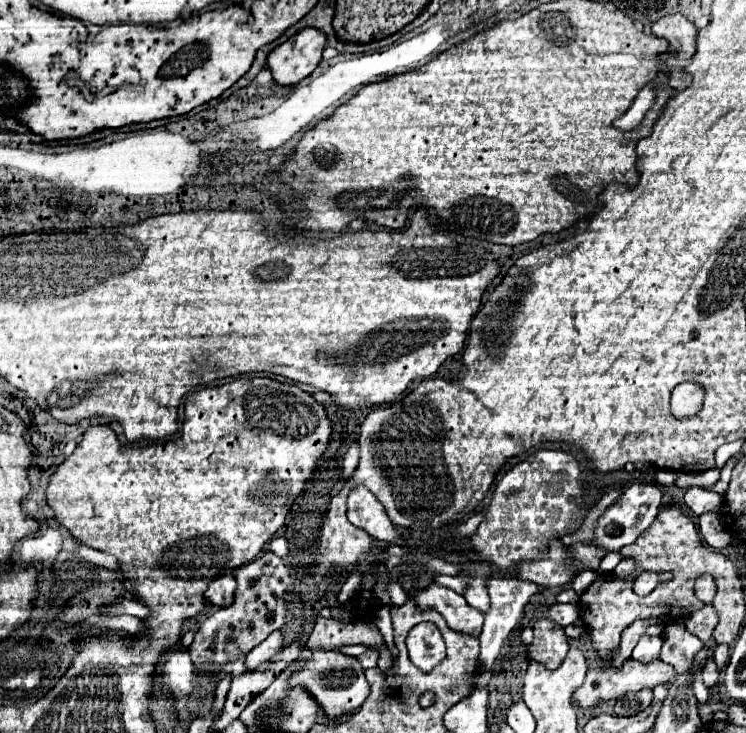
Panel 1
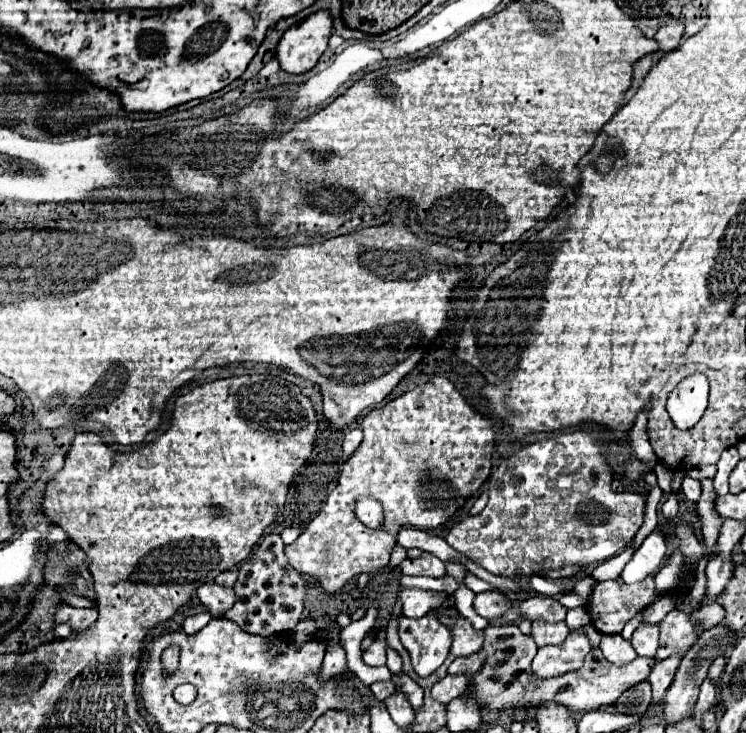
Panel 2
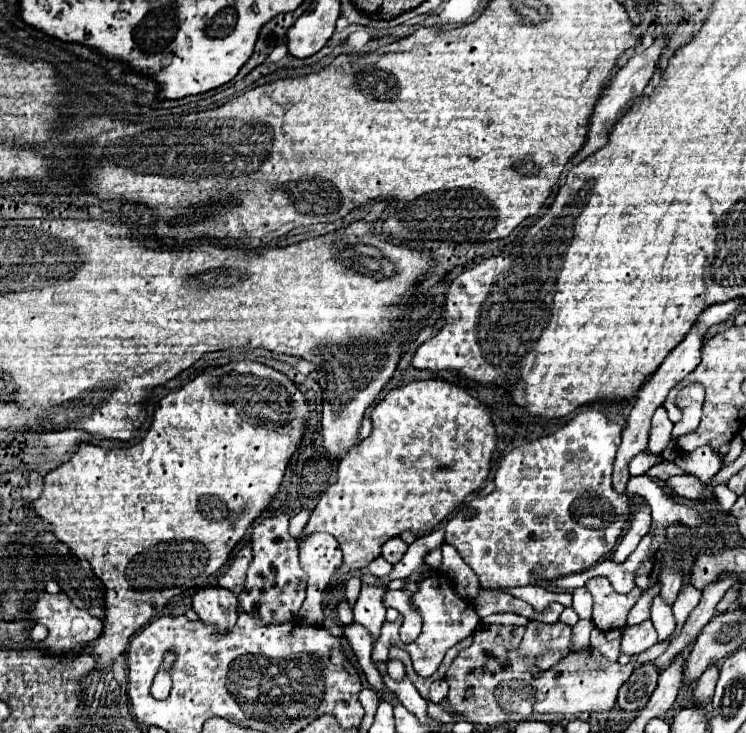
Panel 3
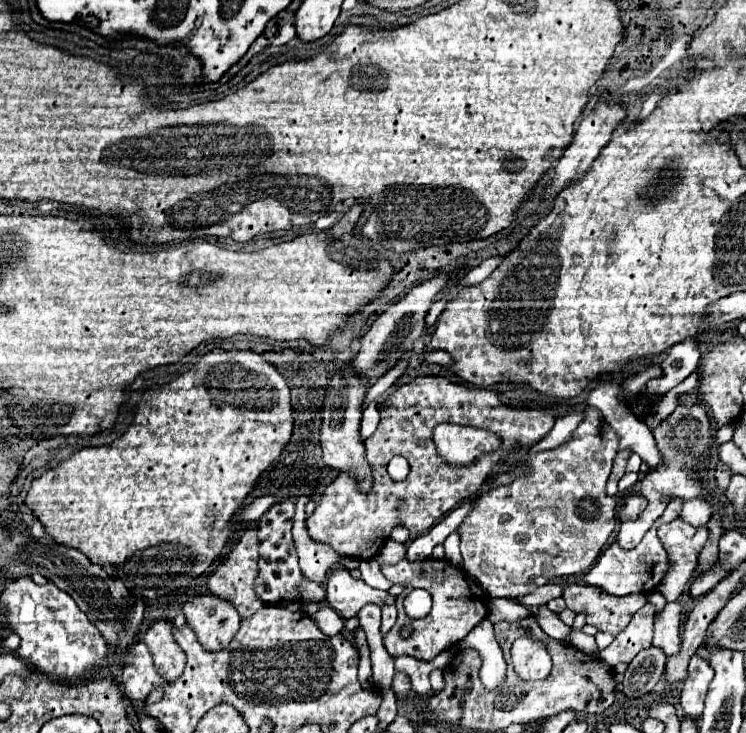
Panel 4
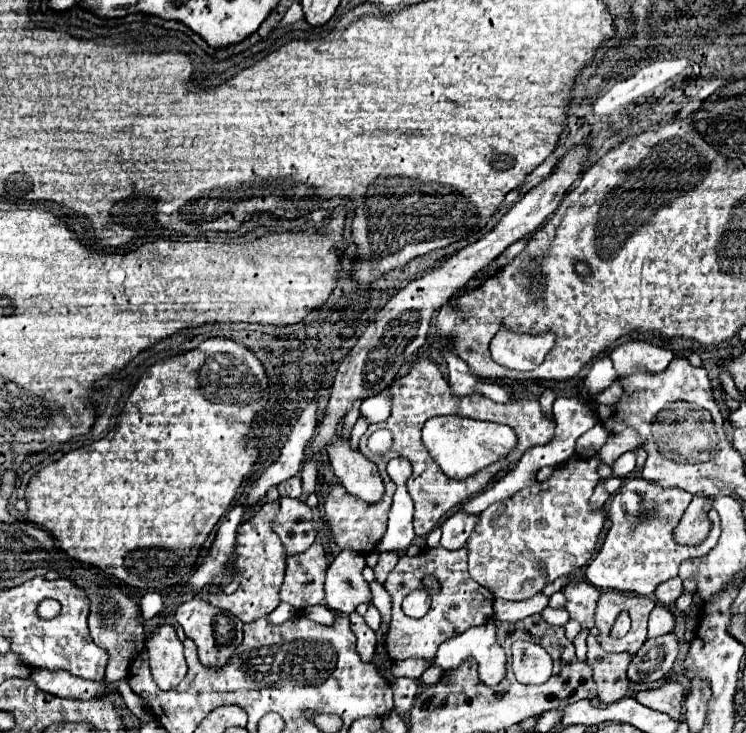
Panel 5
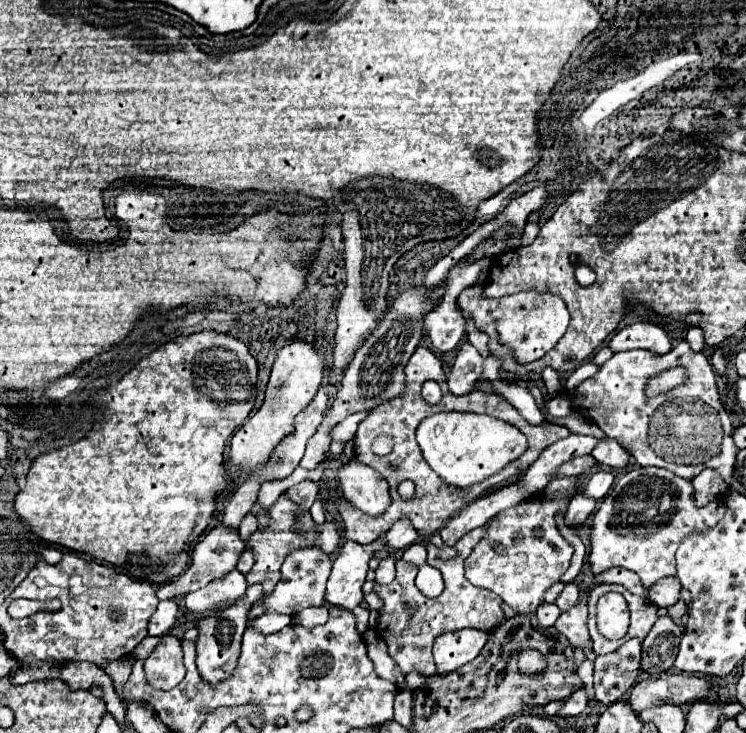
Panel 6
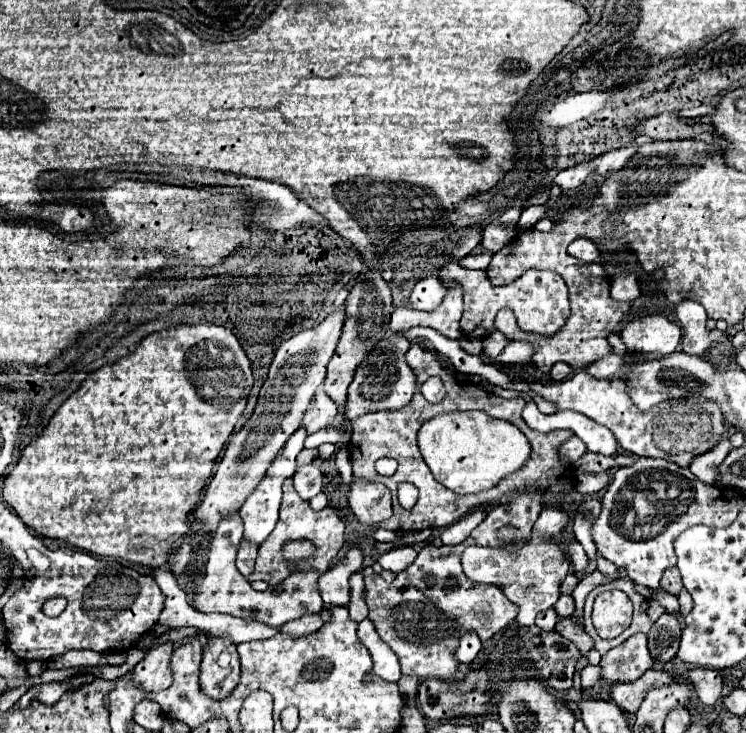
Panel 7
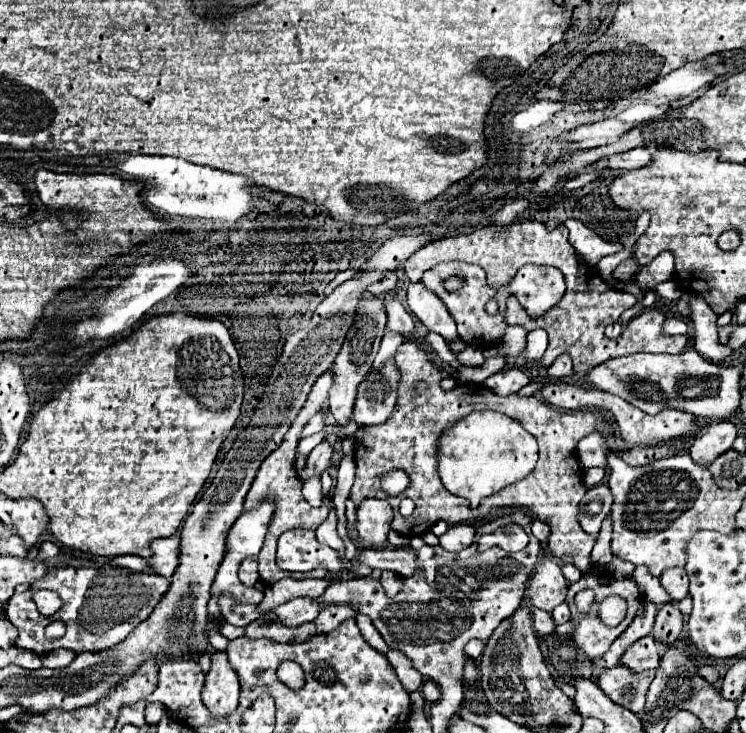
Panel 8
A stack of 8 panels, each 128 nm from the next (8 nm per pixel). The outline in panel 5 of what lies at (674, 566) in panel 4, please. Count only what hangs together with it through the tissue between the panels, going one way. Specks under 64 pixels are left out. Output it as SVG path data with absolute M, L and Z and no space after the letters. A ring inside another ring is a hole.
M700 496L692 498L680 524L674 528L674 538L678 544L696 546L706 540L706 534L710 532L710 520L708 520L710 502L712 502L710 498L700 498ZM672 578L666 582L662 582L656 592L654 598L660 600L662 604L672 604L676 602L676 598L682 594L682 578Z

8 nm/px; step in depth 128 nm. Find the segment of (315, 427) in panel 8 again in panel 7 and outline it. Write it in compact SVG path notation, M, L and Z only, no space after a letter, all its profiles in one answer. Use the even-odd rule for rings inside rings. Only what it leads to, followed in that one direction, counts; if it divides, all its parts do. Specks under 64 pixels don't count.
M300 428L296 430L290 440L286 442L286 446L282 448L282 454L278 454L278 458L272 462L272 466L268 468L266 478L254 488L254 492L246 498L246 502L240 508L240 516L244 520L244 538L252 540L254 544L264 542L270 532L274 530L276 522L278 522L278 508L280 508L280 500L282 500L282 482L286 478L290 478L296 472L296 454L304 448L304 438L306 438L306 430Z

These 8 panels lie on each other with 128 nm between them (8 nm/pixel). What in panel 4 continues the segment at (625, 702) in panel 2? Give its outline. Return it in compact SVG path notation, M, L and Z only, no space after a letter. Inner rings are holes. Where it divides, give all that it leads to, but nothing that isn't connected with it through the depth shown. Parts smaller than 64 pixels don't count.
M646 648L642 654L638 654L630 664L628 670L620 682L620 692L626 698L640 698L660 682L664 674L666 656L660 648Z

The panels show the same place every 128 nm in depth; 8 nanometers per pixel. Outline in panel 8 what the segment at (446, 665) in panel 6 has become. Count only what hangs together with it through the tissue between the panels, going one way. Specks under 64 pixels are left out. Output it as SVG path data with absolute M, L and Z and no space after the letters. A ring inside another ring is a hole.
M470 640L466 646L464 646L464 652L470 660L478 660L482 656L482 650L484 650L484 642L480 640Z

